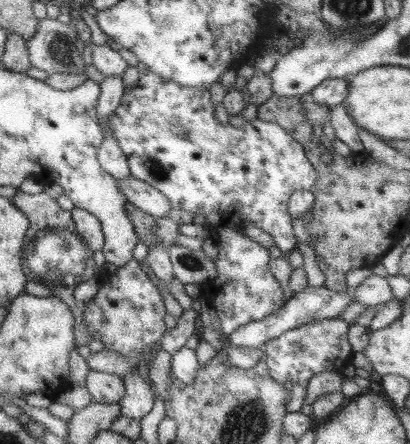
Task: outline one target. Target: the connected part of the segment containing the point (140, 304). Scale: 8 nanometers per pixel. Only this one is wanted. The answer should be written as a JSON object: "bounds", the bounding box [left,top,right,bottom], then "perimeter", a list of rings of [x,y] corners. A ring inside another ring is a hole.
{"bounds":[82,258,167,365],"perimeter":[[[132,258],[117,268],[112,277],[104,279],[95,296],[82,305],[83,319],[91,338],[105,343],[106,349],[125,355],[134,365],[138,365],[140,359],[152,359],[152,346],[161,341],[167,330],[162,295],[140,263],[140,260]]]}

